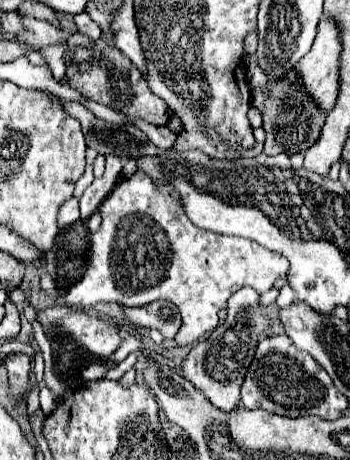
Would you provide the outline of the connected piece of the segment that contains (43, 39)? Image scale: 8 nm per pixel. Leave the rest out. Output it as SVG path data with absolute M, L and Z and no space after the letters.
M22 17L22 23L26 31L18 35L18 39L32 45L36 51L50 47L50 45L66 45L68 41L68 33L64 29L56 29L48 21L38 21L34 17Z

